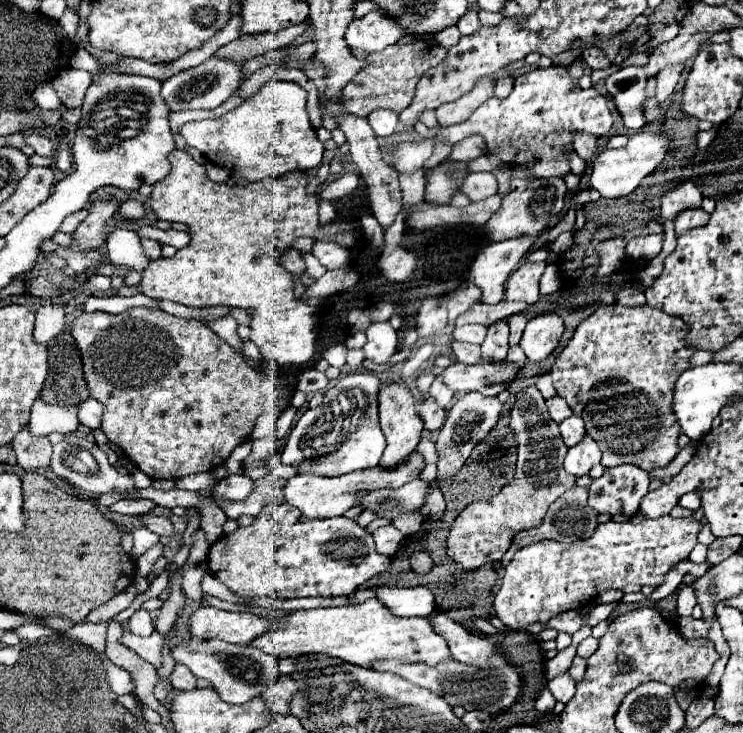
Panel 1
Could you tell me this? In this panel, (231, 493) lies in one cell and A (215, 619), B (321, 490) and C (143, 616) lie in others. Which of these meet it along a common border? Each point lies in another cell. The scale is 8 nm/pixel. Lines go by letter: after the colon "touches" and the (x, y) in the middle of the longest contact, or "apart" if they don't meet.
A: apart
B: apart
C: apart

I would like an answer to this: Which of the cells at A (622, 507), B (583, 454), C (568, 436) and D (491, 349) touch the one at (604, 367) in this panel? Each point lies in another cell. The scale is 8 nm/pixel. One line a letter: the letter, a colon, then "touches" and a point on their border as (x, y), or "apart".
A: touches (629, 464)
B: touches (597, 444)
C: touches (582, 419)
D: apart

